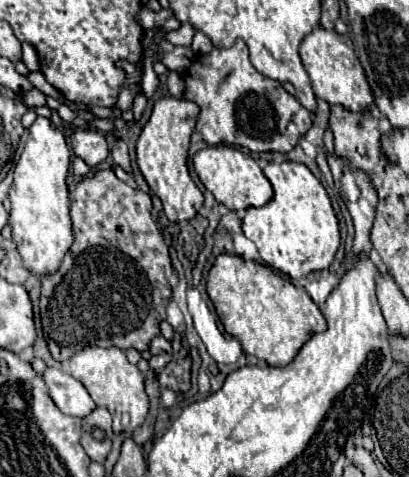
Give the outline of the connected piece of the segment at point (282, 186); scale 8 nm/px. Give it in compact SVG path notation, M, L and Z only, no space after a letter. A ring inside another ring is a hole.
M294 161L268 163L264 167L264 175L274 187L274 197L264 207L246 209L242 219L244 235L256 243L264 263L284 275L290 275L292 279L304 277L310 271L328 269L340 245L340 231L322 183L306 165Z

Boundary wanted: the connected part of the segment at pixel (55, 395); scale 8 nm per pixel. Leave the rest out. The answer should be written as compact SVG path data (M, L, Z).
M48 367L44 371L44 381L50 389L50 397L54 399L54 403L58 405L58 409L66 415L72 417L86 417L94 411L94 401L88 395L88 391L84 389L84 385L80 381L76 381L72 375Z

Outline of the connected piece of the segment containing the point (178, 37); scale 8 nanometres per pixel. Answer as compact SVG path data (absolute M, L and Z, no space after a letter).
M184 23L178 31L168 31L166 33L166 41L172 45L190 45L194 37L194 27L190 23Z

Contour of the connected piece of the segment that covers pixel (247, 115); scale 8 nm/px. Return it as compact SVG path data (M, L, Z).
M236 41L228 49L212 49L208 55L200 55L192 61L190 69L184 73L186 81L186 93L184 97L198 103L200 107L200 117L196 121L196 131L202 133L204 141L210 145L234 145L242 147L248 151L280 151L288 153L290 149L296 147L302 135L312 127L312 117L310 113L298 103L294 95L290 95L282 83L264 77L258 73L250 59L248 59L248 47L244 41Z

